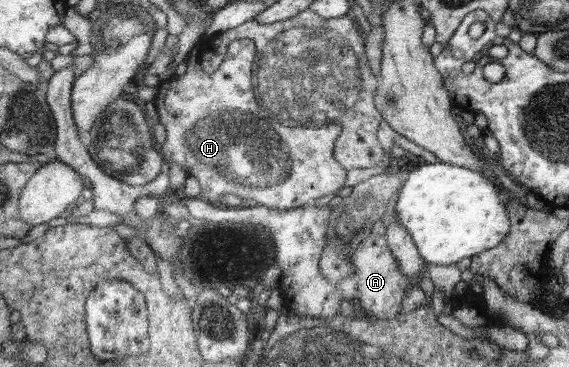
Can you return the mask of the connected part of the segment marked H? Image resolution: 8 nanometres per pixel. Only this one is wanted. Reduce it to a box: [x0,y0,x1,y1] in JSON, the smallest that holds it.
[153,39,347,210]

